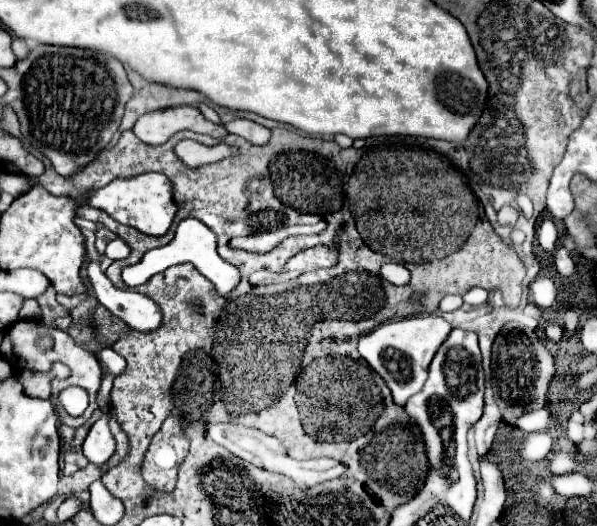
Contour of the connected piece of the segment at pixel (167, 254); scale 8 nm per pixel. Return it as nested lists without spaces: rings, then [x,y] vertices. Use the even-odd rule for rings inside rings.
[[[197,218],[181,220],[179,226],[177,226],[177,230],[175,230],[175,238],[173,238],[169,244],[165,244],[165,246],[161,246],[161,248],[149,250],[149,252],[141,258],[141,262],[137,262],[137,264],[123,266],[121,276],[123,276],[123,282],[125,282],[129,288],[133,288],[133,286],[145,284],[151,276],[155,276],[155,274],[159,274],[159,272],[163,272],[163,270],[167,270],[167,268],[171,268],[171,266],[175,266],[175,264],[183,264],[183,262],[195,264],[195,268],[197,268],[203,276],[207,276],[207,278],[215,284],[215,288],[217,288],[221,294],[229,294],[229,292],[237,286],[237,282],[239,282],[239,270],[237,270],[235,266],[231,266],[229,262],[225,262],[225,260],[217,254],[217,238],[215,238],[213,230],[207,228],[203,222],[199,222]]]

